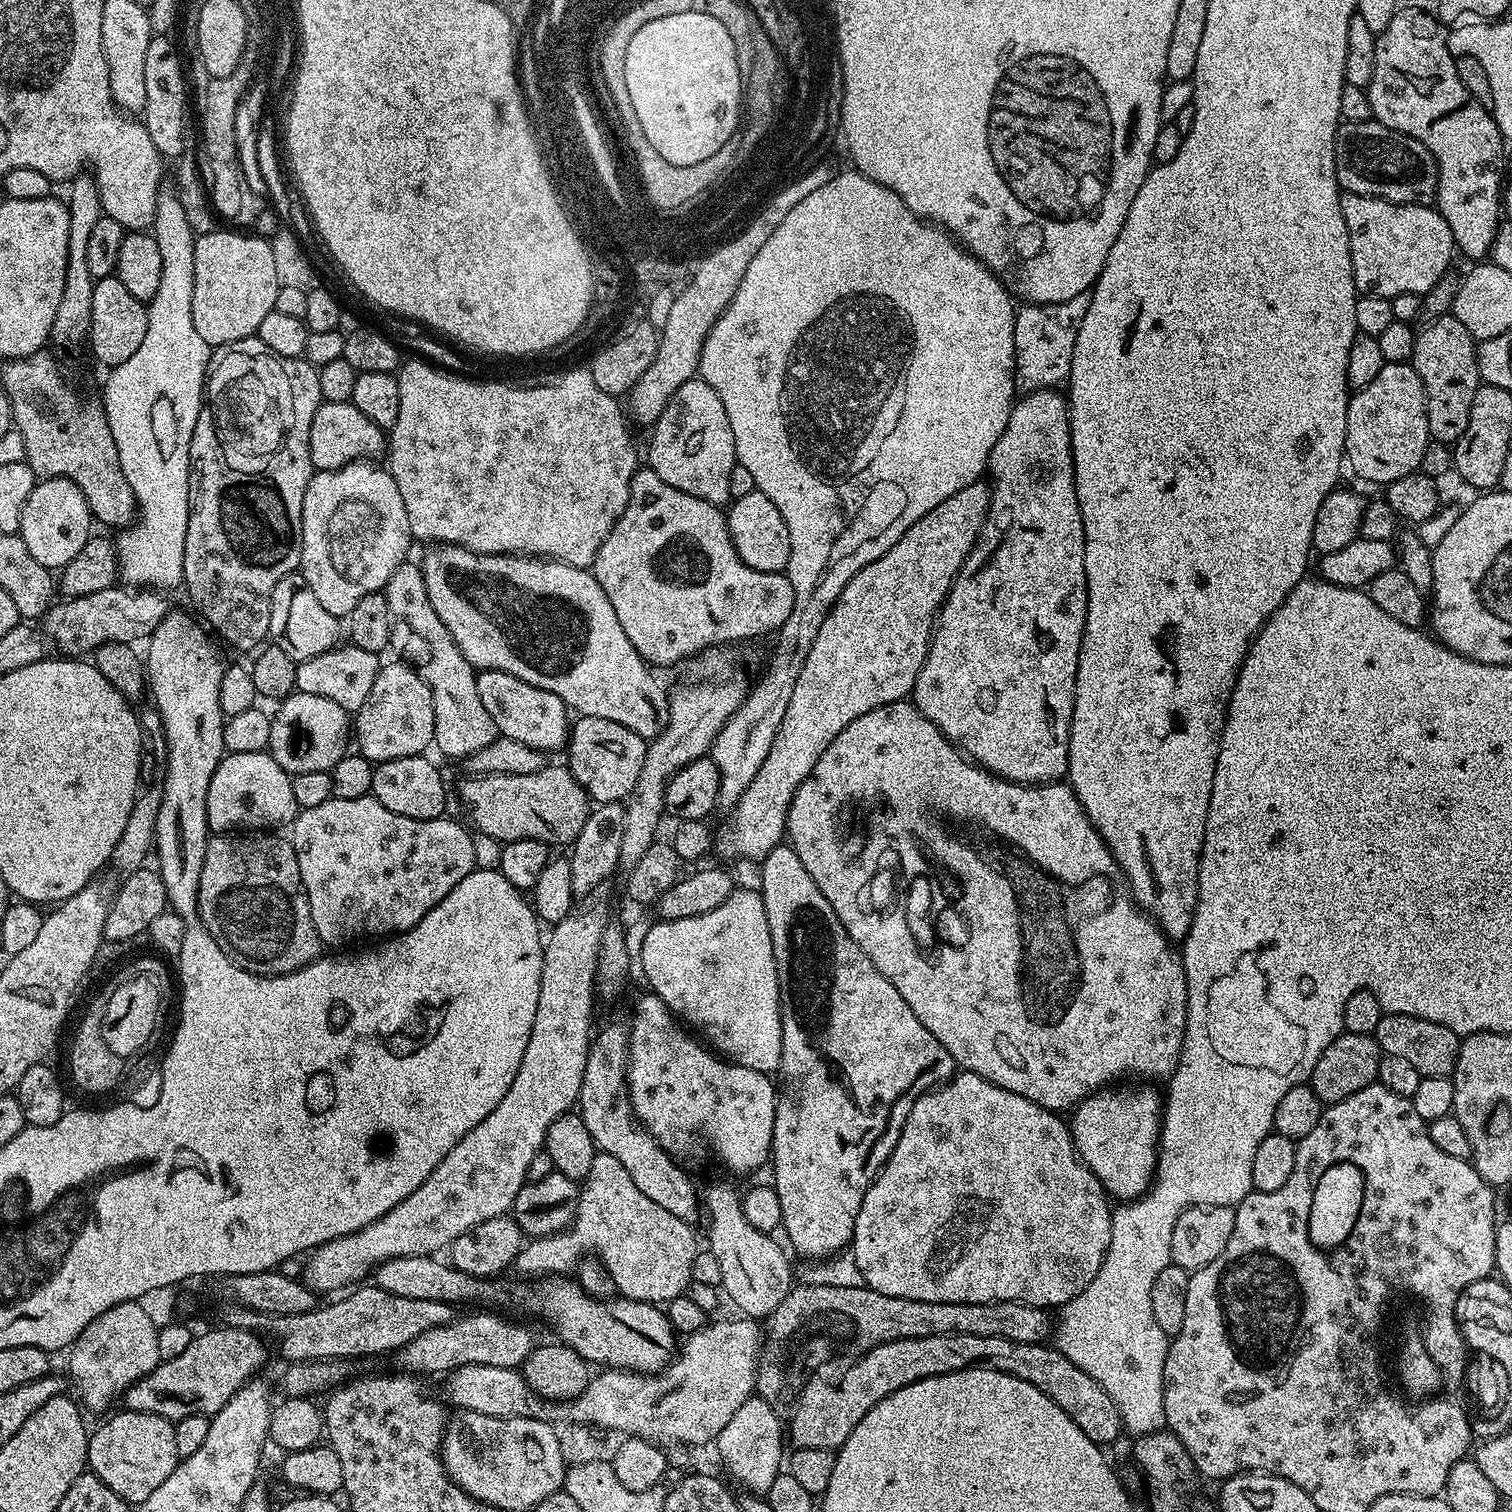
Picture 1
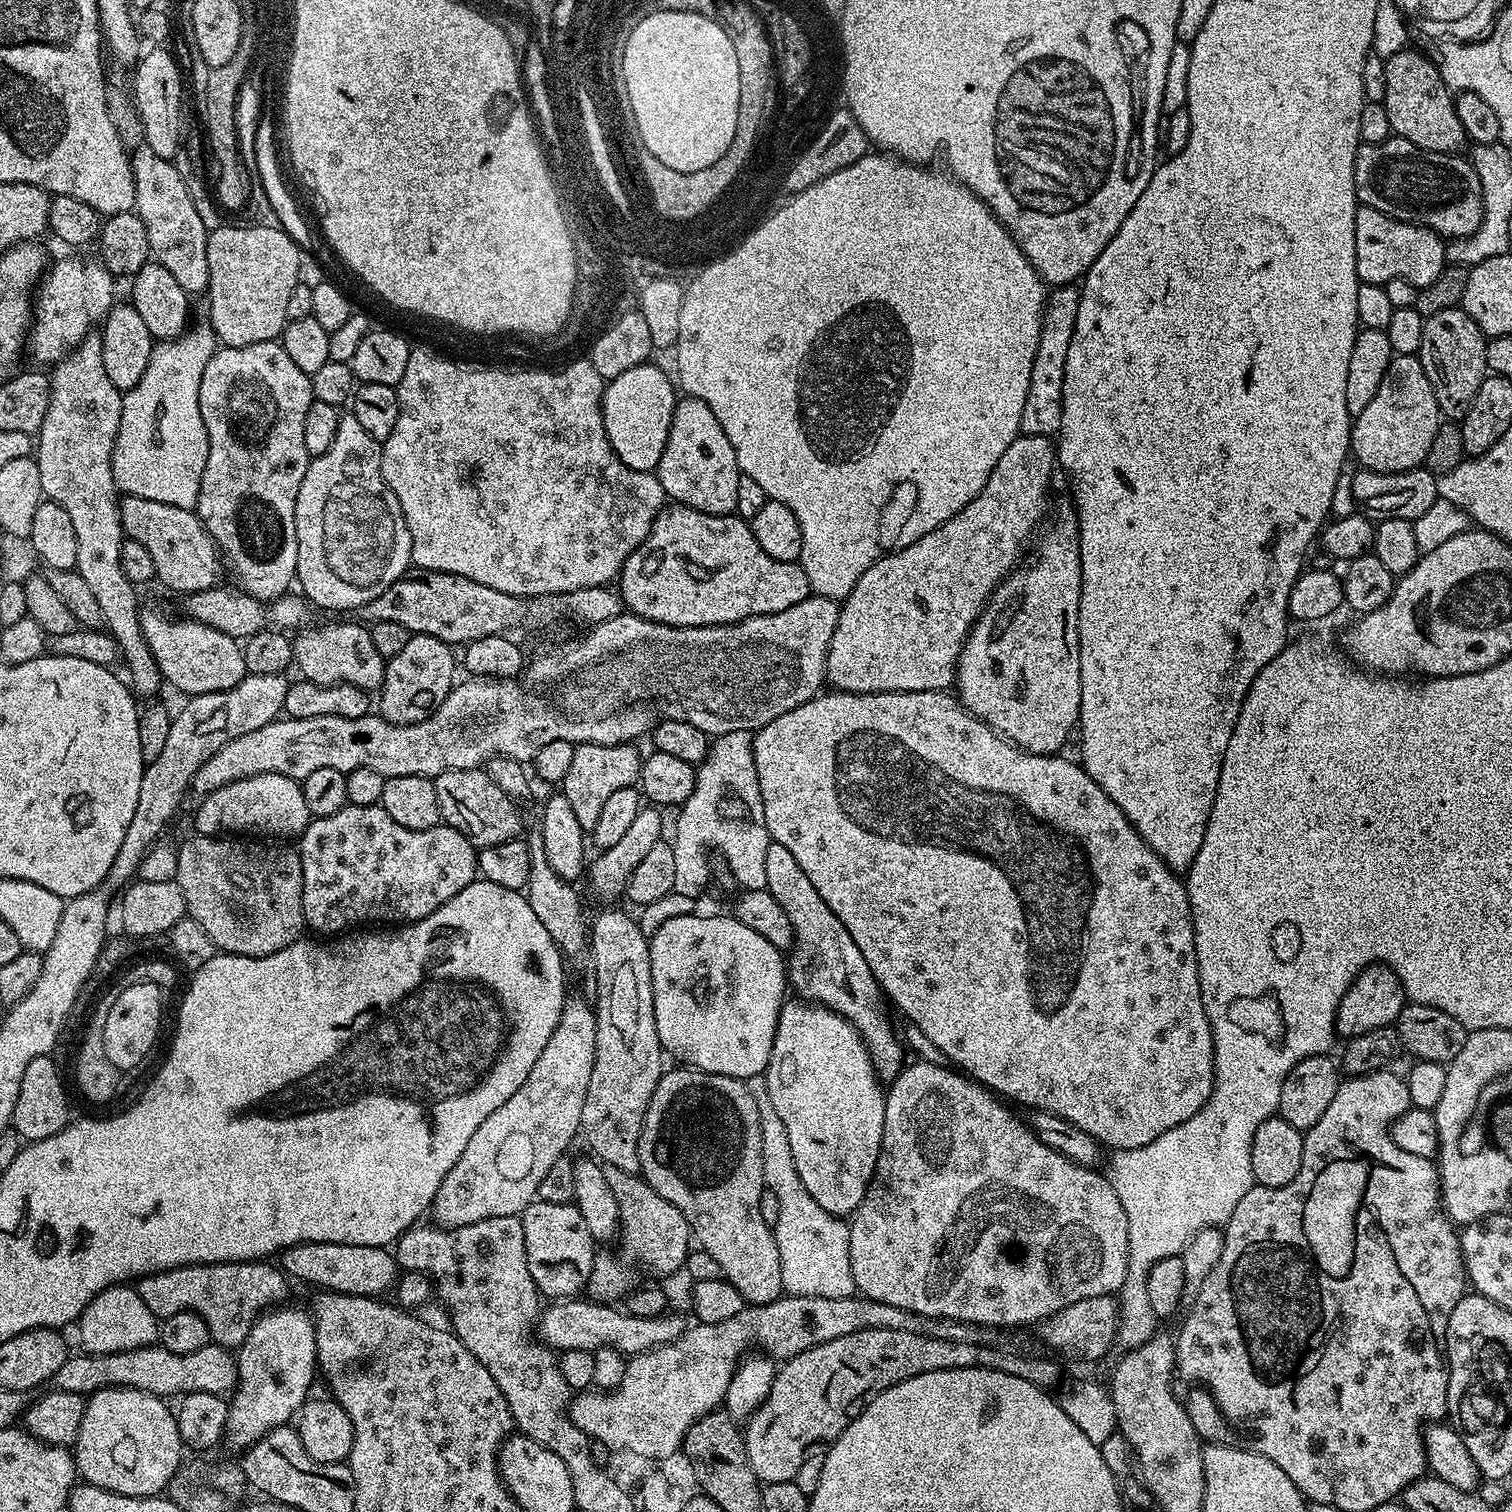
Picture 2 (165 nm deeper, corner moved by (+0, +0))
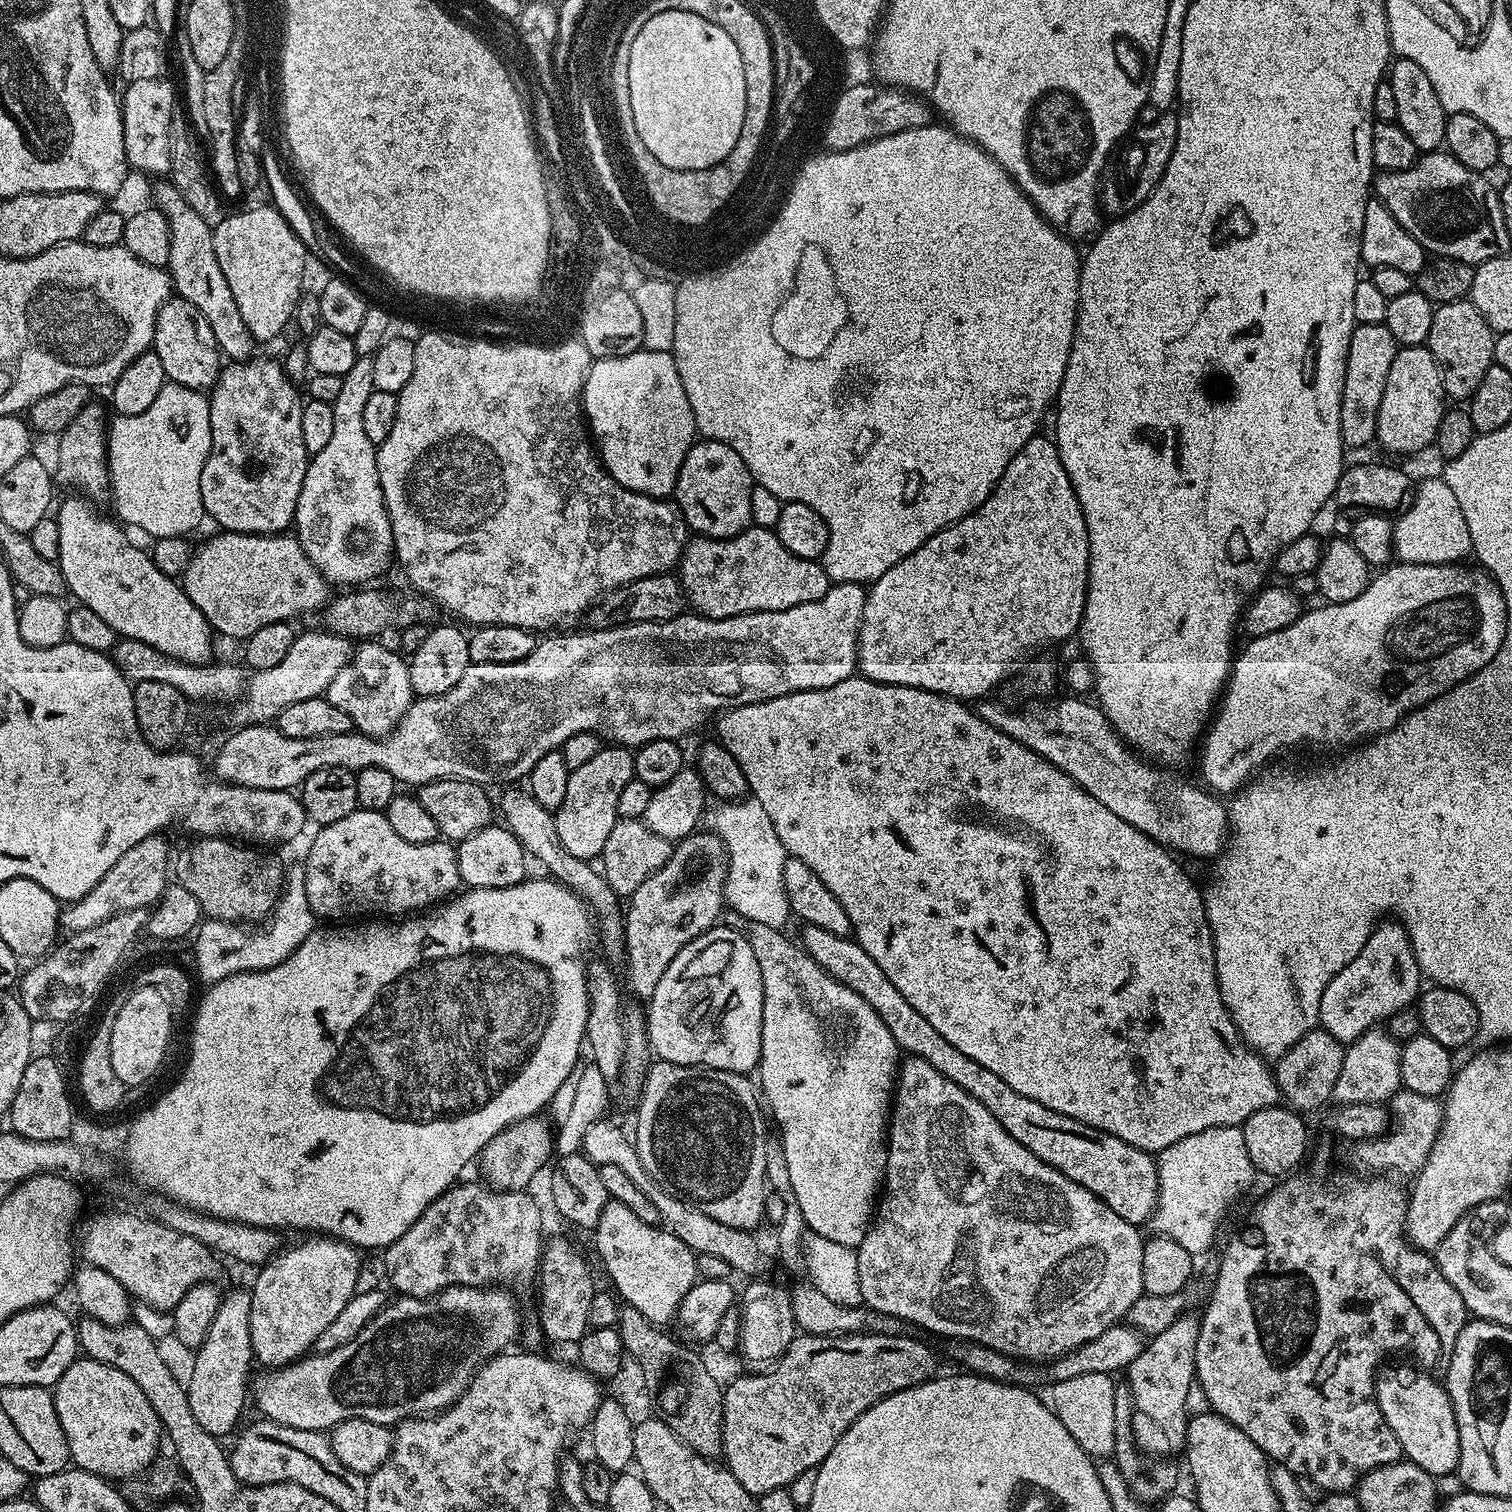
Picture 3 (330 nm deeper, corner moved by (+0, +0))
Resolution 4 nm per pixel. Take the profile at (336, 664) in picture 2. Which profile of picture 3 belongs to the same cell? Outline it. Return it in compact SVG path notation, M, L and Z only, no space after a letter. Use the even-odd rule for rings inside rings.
M364 642L364 644L353 651L352 656L348 659L348 664L338 670L334 677L334 682L330 682L326 693L326 699L338 710L343 710L352 720L352 726L361 736L388 736L396 729L400 717L408 712L411 707L414 693L410 686L410 674L405 657L399 651L391 652L388 648L376 644L380 642Z

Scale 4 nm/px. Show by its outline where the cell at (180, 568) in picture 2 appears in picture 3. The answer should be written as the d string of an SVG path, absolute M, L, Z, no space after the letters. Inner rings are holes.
M217 531L217 536L212 536L205 542L201 548L197 547L193 551L192 557L188 559L188 566L182 573L182 587L185 594L190 598L190 602L194 602L194 606L198 606L198 610L202 610L202 614L206 618L208 625L212 627L213 633L224 636L233 636L237 642L243 642L248 639L250 634L254 634L254 630L262 630L262 626L270 626L274 622L292 622L295 616L304 616L307 612L319 613L321 609L327 605L330 599L330 585L324 579L324 575L314 566L314 562L310 562L310 558L304 553L304 547L300 545L300 541L292 534L257 534L255 532L226 532Z

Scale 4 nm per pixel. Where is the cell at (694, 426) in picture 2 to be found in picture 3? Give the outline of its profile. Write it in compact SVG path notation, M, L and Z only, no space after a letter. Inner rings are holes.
M701 439L693 443L682 462L682 470L676 479L674 503L679 508L681 516L684 517L684 523L696 536L709 536L711 540L729 540L752 524L750 494L753 487L754 481L748 472L746 462L738 458L738 454L729 444L724 444L720 440Z

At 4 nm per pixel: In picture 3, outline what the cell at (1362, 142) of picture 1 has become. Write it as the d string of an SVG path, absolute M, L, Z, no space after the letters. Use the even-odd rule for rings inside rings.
M1437 150L1423 153L1406 169L1381 171L1374 180L1374 196L1418 238L1425 253L1475 266L1509 251L1500 194L1488 179L1462 166L1447 150Z

